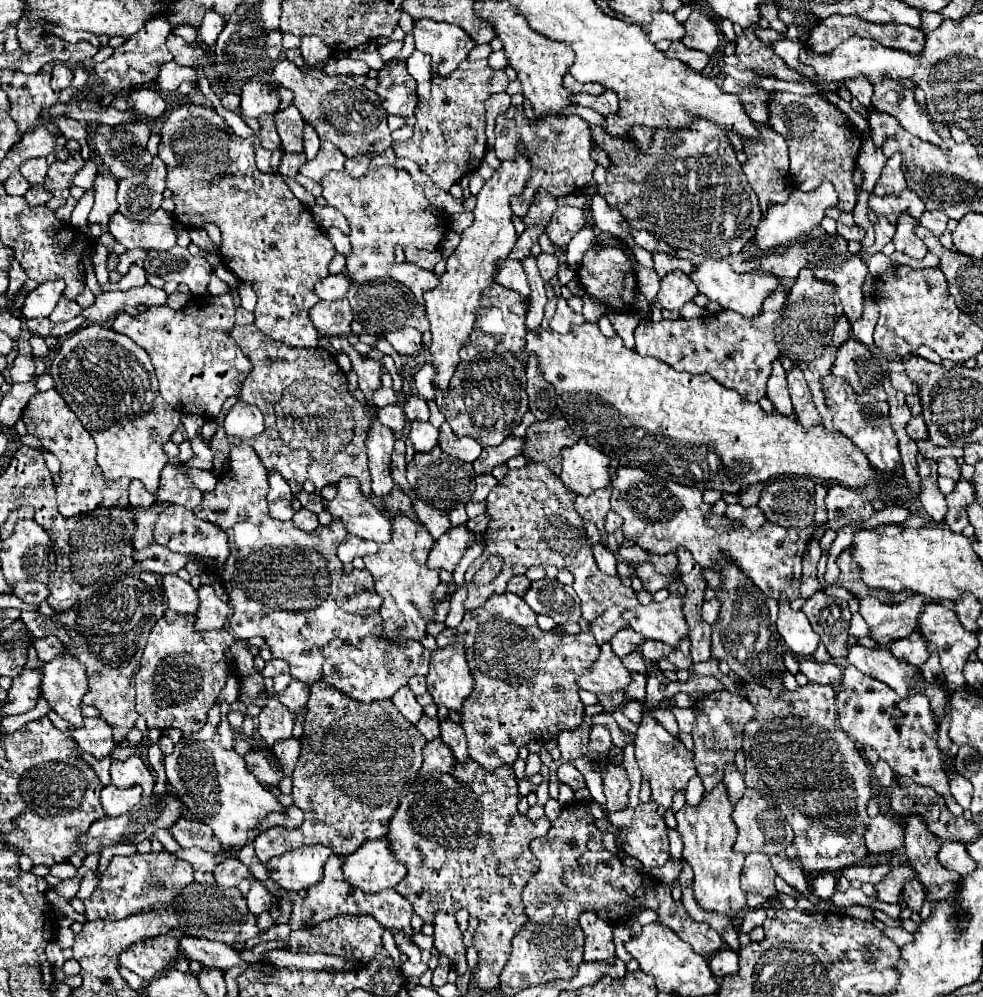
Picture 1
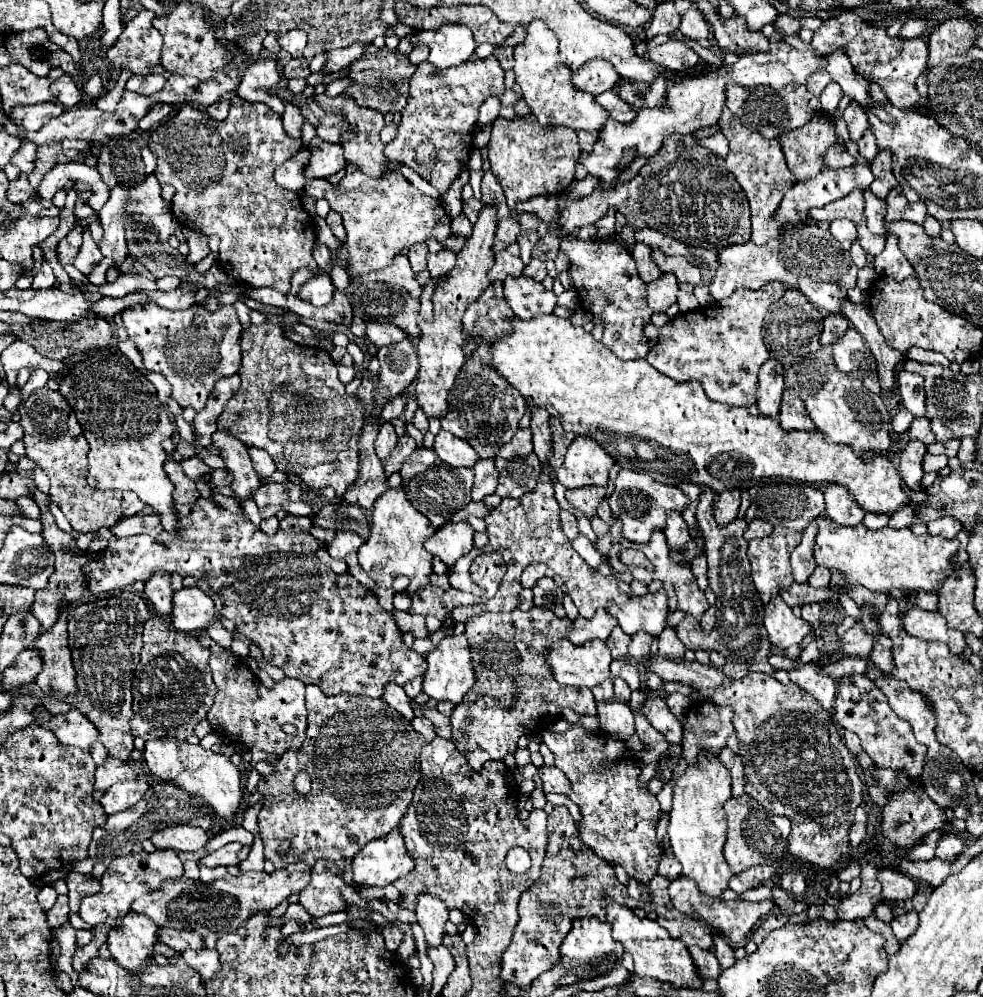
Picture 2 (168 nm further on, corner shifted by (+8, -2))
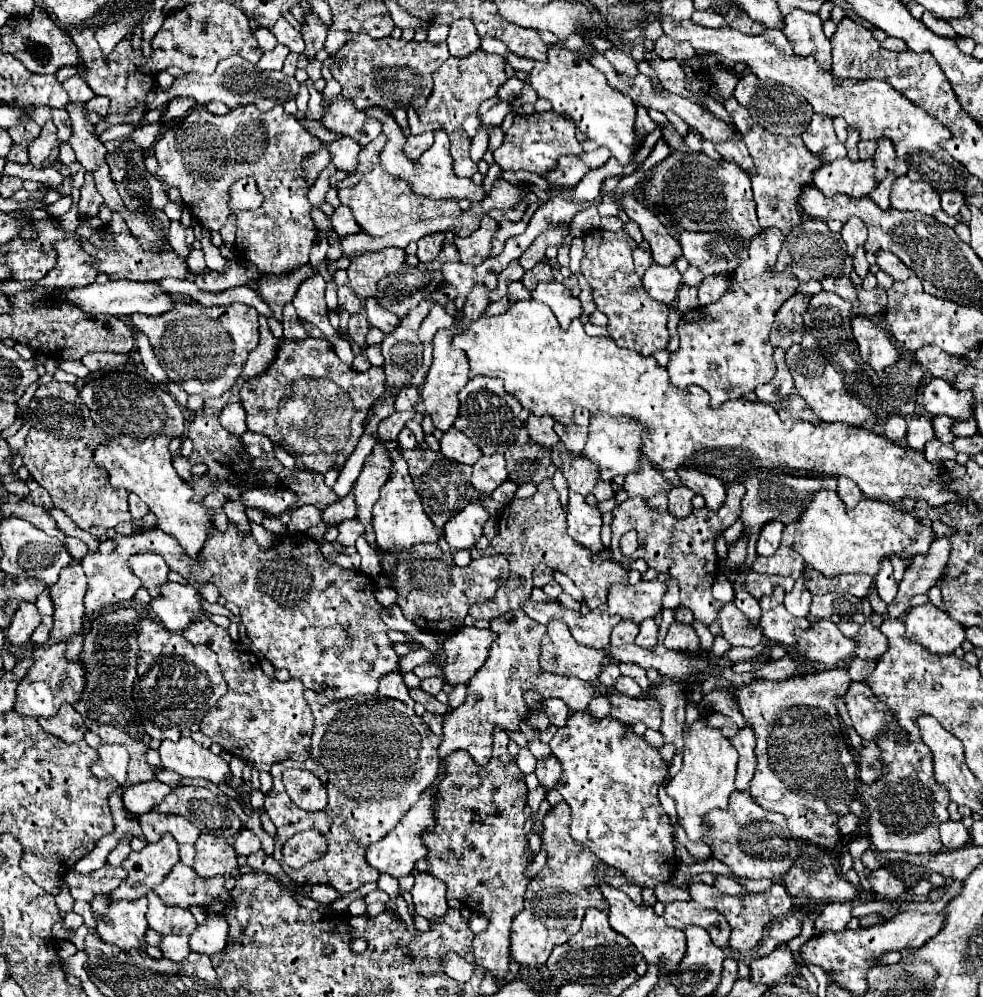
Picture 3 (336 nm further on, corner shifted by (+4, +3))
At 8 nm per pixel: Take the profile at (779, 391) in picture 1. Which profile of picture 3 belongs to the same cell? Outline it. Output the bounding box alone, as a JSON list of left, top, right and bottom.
[756,348,794,404]

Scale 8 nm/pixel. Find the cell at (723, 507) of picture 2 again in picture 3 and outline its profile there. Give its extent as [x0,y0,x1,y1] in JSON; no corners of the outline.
[612,482,744,624]

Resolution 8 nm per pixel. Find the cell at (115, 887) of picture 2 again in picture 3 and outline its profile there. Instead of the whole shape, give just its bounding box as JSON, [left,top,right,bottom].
[110,834,178,900]

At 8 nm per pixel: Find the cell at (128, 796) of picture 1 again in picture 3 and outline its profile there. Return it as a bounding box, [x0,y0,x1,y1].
[124,780,172,814]

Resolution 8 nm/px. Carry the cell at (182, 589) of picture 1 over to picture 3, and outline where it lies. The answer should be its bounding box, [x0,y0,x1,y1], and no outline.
[128,552,170,598]

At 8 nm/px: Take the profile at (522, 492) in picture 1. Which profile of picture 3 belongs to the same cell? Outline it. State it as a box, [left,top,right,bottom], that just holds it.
[470,486,628,620]

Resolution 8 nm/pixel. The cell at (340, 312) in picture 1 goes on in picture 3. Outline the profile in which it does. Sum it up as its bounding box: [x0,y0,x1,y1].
[338,286,362,314]

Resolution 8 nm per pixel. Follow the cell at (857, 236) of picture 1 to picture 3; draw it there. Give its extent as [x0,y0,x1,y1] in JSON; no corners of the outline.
[842,218,868,256]

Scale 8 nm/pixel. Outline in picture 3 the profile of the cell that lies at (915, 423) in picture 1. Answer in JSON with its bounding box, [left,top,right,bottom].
[934,416,956,444]

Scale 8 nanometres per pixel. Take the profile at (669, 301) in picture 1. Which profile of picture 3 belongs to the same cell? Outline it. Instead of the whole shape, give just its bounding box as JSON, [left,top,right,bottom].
[644,264,682,304]

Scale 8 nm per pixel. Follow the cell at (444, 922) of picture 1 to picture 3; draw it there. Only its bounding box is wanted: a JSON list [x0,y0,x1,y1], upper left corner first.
[412,872,448,918]

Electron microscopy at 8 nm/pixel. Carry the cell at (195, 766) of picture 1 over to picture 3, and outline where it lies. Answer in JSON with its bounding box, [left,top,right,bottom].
[160,738,230,784]

